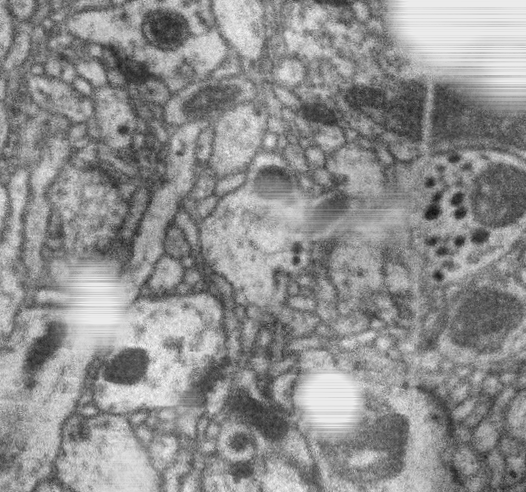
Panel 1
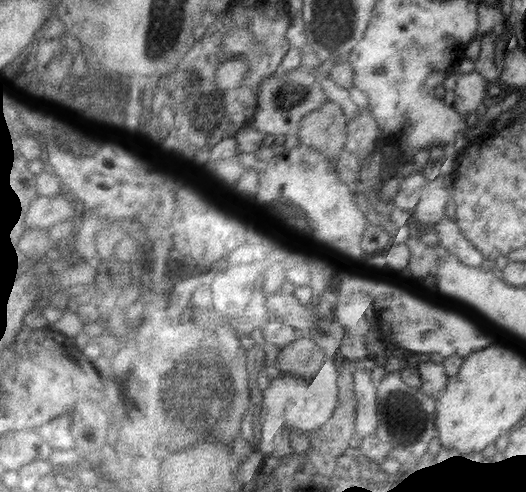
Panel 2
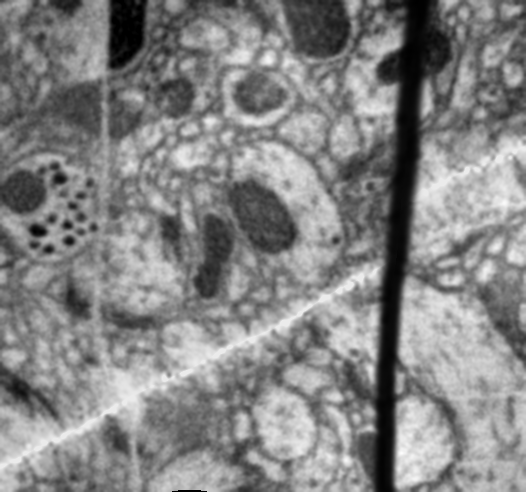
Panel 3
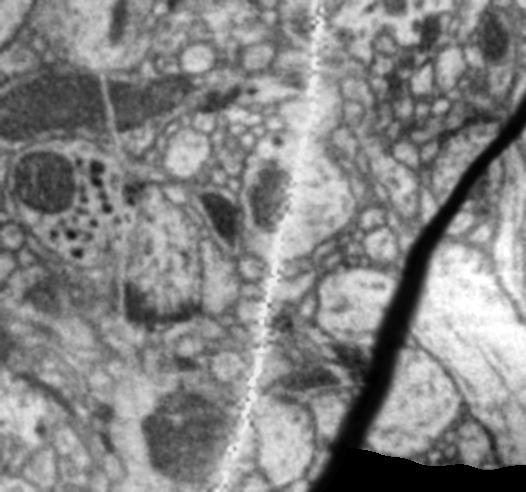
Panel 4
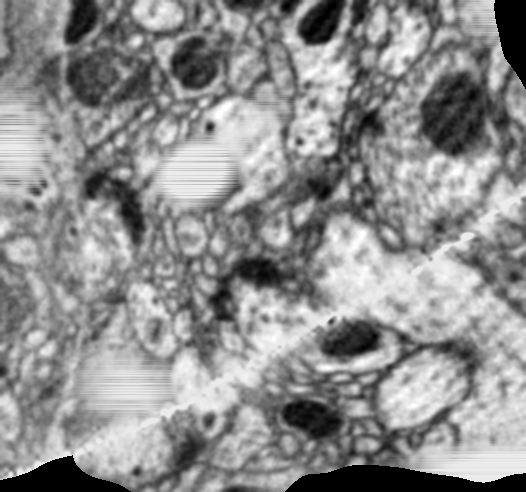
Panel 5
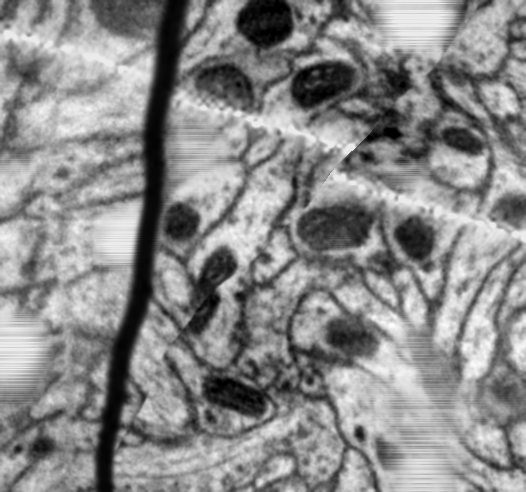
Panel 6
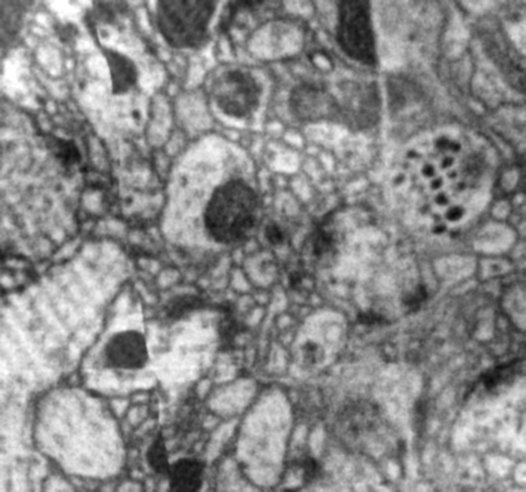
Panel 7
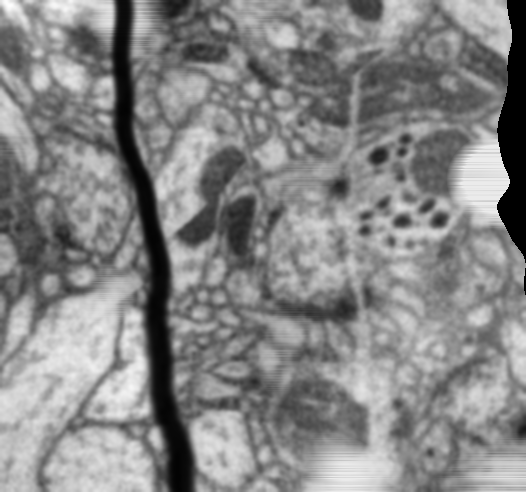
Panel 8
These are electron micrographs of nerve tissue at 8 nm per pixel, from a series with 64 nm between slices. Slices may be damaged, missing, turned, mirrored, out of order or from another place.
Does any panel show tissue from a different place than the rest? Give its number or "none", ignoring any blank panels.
6

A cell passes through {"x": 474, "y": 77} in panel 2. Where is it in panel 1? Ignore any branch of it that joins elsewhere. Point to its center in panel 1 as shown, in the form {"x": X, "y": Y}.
{"x": 116, "y": 121}

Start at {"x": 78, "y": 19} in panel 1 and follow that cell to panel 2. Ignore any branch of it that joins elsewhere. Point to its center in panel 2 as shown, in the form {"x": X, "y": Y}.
{"x": 412, "y": 44}

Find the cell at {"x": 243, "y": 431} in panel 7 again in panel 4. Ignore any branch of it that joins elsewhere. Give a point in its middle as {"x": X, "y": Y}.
{"x": 286, "y": 428}

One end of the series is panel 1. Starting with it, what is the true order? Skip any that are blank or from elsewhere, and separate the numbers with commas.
1, 4, 8, 2, 3, 7, 5

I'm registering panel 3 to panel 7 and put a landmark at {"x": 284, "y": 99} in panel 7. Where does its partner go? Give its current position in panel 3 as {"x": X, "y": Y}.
{"x": 198, "y": 93}

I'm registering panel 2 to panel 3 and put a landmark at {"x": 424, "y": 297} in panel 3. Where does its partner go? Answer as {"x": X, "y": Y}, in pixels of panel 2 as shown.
{"x": 495, "y": 293}

